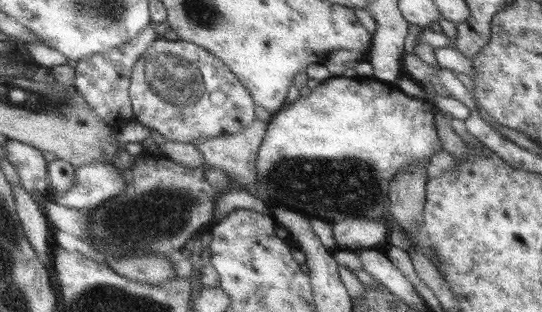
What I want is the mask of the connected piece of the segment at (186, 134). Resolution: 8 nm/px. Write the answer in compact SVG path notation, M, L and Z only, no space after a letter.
M159 37L137 59L130 78L130 97L134 119L173 142L193 143L214 136L235 134L256 120L253 97L233 71L205 49L181 38L174 41Z

